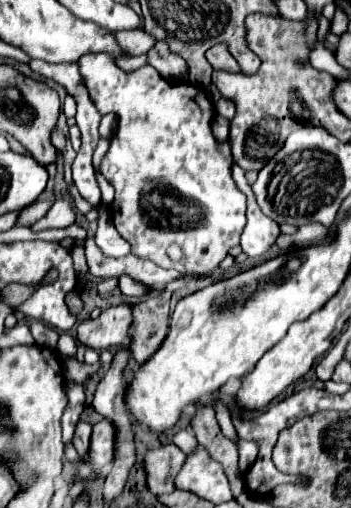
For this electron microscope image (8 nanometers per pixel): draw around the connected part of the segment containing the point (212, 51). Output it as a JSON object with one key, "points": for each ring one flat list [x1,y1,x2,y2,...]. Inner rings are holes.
{"points":[[215,44,213,48,209,48,207,60,213,68,221,68,221,70,227,70,227,72,239,72,239,64,229,54,227,44]]}

